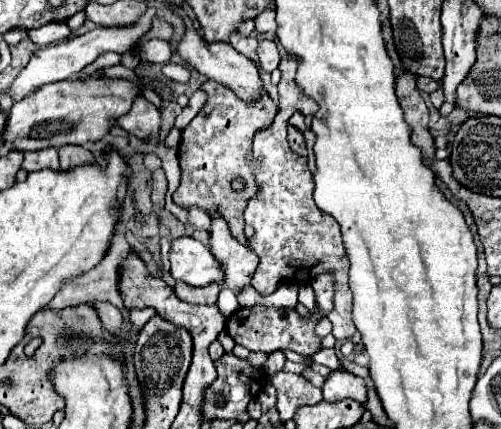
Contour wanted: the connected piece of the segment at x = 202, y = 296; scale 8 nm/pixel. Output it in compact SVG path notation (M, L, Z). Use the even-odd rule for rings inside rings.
M182 283L174 285L174 293L182 301L188 301L188 303L206 303L209 306L216 303L220 289L222 289L220 283L218 285L206 285L206 289L190 289L190 285L182 285Z

